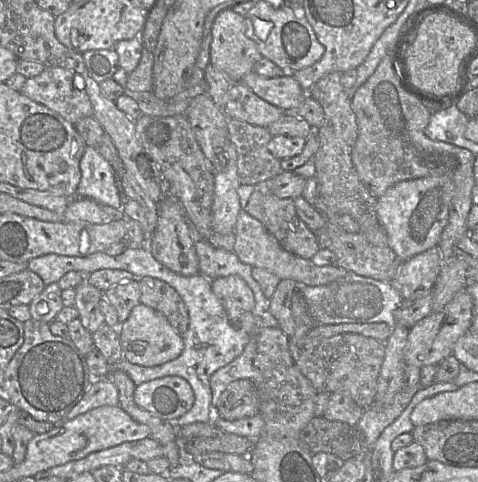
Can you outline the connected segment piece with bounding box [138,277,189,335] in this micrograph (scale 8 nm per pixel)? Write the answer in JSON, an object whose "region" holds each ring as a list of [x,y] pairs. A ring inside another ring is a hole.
{"region":[[[153,277],[138,278],[140,303],[163,314],[172,327],[183,335],[189,326],[189,313],[177,291],[164,281]]]}

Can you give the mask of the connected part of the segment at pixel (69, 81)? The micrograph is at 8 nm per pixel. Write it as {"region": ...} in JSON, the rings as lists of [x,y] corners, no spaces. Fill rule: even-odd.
{"region":[[[46,67],[39,75],[28,78],[19,92],[58,113],[73,125],[80,119],[93,114],[93,108],[85,90],[84,79],[66,68]]]}

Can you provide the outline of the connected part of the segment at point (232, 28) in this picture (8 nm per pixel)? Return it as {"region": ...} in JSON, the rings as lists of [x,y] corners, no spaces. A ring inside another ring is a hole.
{"region":[[[233,8],[221,11],[212,25],[210,64],[222,71],[232,83],[239,83],[263,56],[256,42],[246,35],[242,14]]]}

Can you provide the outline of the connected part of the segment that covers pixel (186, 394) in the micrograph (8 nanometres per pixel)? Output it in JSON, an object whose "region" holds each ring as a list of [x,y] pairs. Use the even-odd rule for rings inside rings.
{"region":[[[166,376],[141,383],[134,391],[137,406],[167,421],[181,418],[191,409],[194,401],[191,385],[179,376]]]}

